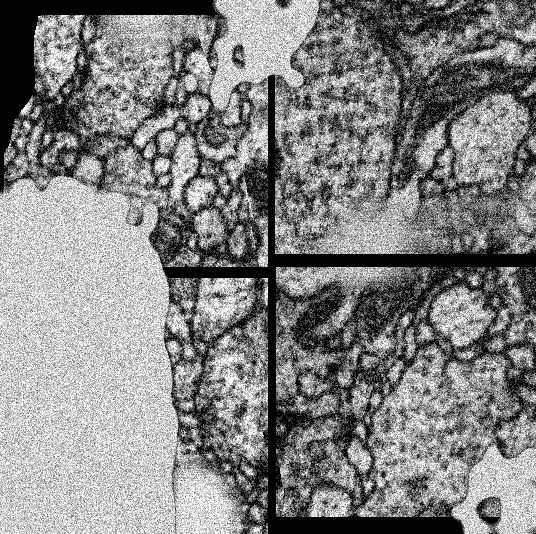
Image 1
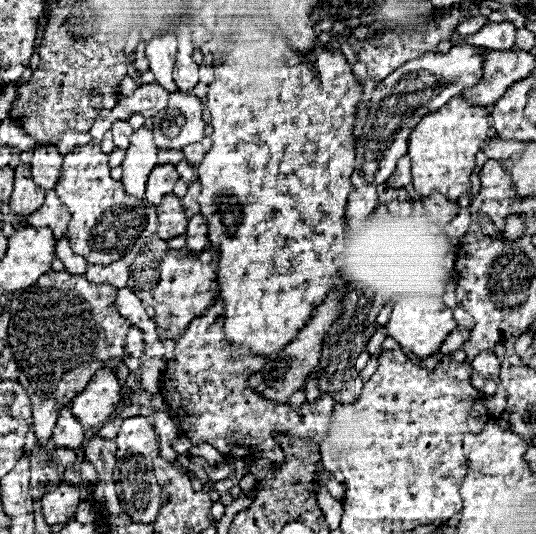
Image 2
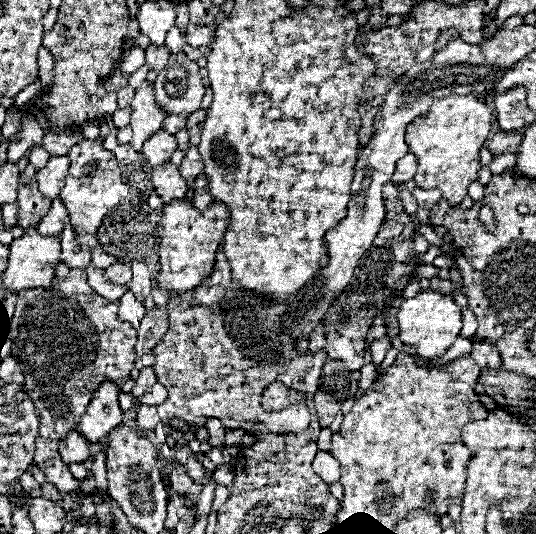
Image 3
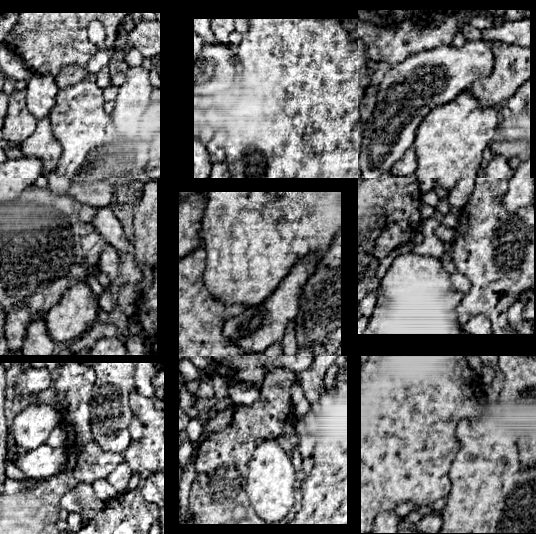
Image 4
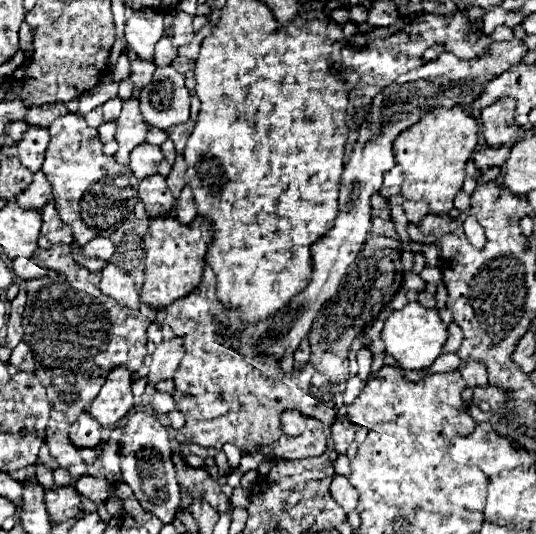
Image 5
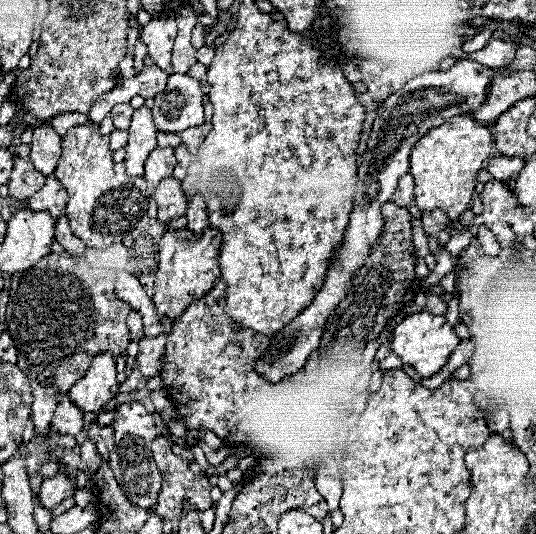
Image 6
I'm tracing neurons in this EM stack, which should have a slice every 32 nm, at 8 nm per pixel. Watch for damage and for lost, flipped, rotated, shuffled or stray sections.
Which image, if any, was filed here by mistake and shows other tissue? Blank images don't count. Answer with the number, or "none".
none

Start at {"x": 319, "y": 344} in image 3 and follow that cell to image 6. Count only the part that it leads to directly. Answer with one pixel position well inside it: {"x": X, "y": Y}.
{"x": 312, "y": 367}

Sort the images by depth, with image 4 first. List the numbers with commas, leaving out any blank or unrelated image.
4, 2, 6, 1, 5, 3

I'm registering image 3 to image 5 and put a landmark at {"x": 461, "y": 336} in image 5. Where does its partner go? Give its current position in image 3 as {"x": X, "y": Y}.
{"x": 474, "y": 324}

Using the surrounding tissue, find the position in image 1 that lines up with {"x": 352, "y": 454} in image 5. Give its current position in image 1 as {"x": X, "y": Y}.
{"x": 368, "y": 417}

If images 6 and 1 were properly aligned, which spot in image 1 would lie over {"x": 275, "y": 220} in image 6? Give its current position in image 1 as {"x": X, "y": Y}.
{"x": 312, "y": 192}

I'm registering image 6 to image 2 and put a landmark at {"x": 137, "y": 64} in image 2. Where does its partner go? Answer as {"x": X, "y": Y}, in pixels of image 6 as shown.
{"x": 136, "y": 46}

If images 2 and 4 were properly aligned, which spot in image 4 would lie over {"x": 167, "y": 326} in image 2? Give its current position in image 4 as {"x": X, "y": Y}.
{"x": 146, "y": 250}

